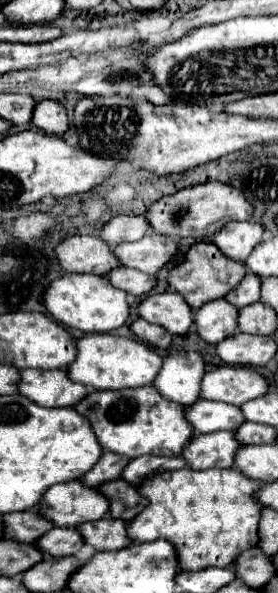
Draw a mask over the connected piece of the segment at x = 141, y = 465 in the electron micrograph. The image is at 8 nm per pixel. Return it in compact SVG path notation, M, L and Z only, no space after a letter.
M139 456L133 458L121 472L121 480L137 486L141 484L143 478L147 478L149 474L157 474L157 472L165 472L165 470L179 470L185 468L185 460L181 456L173 456L173 458L157 458L157 456Z

